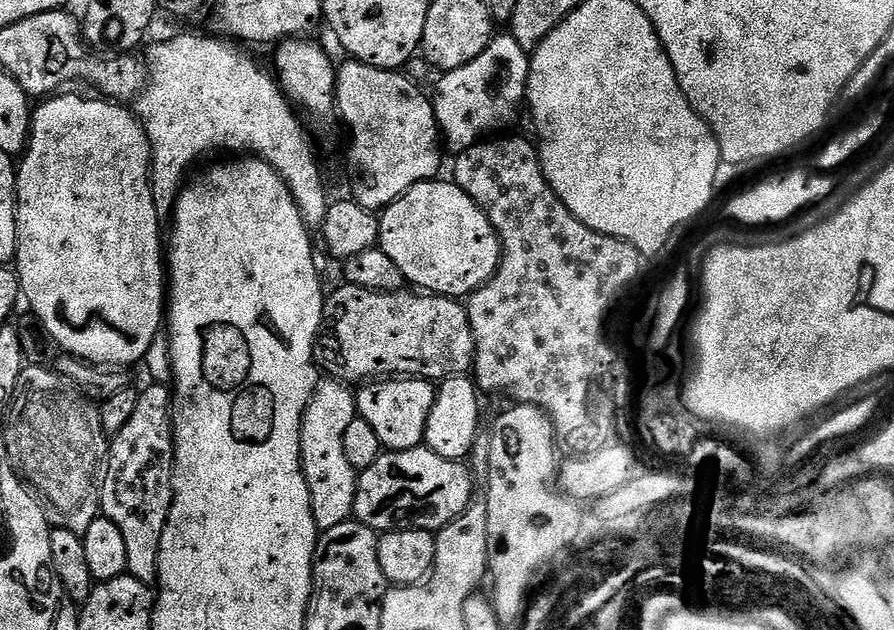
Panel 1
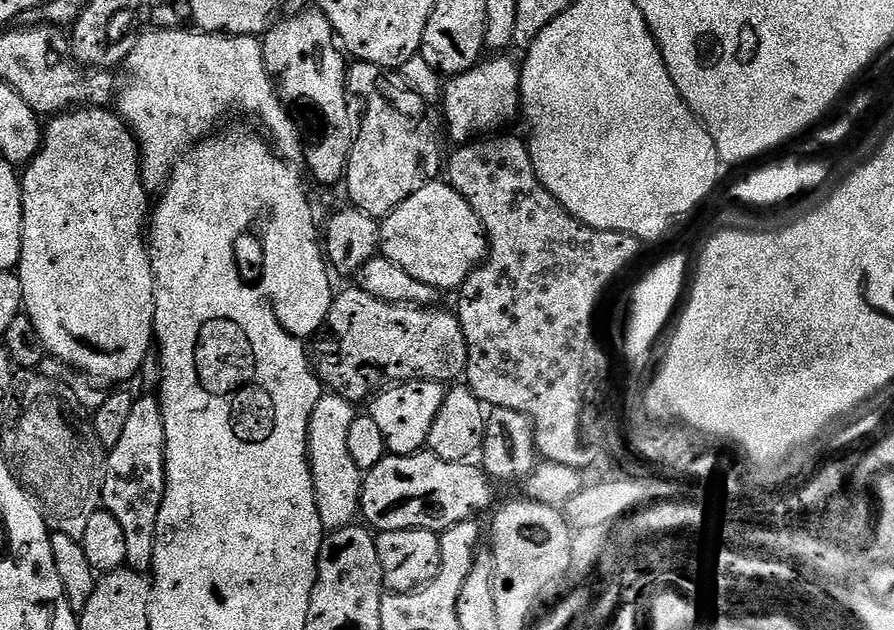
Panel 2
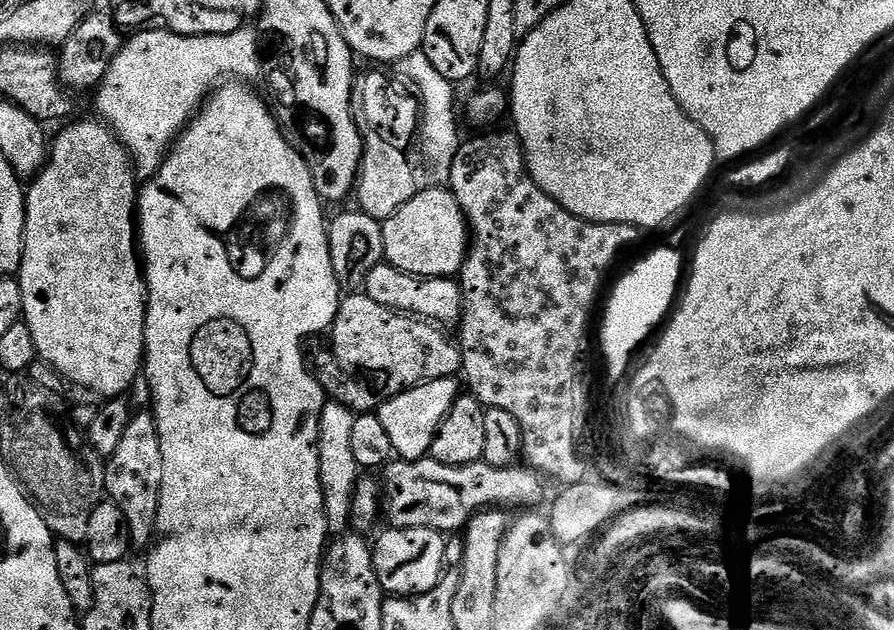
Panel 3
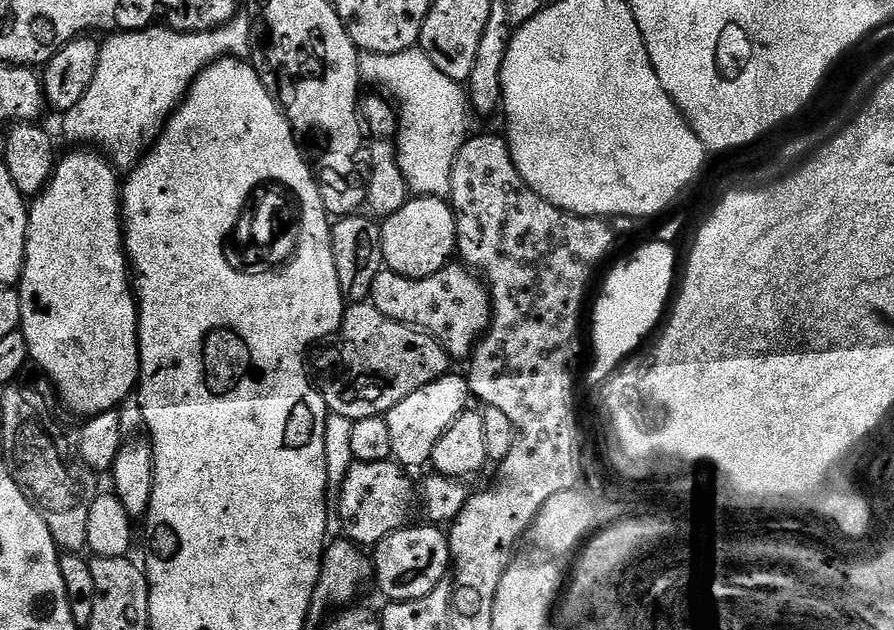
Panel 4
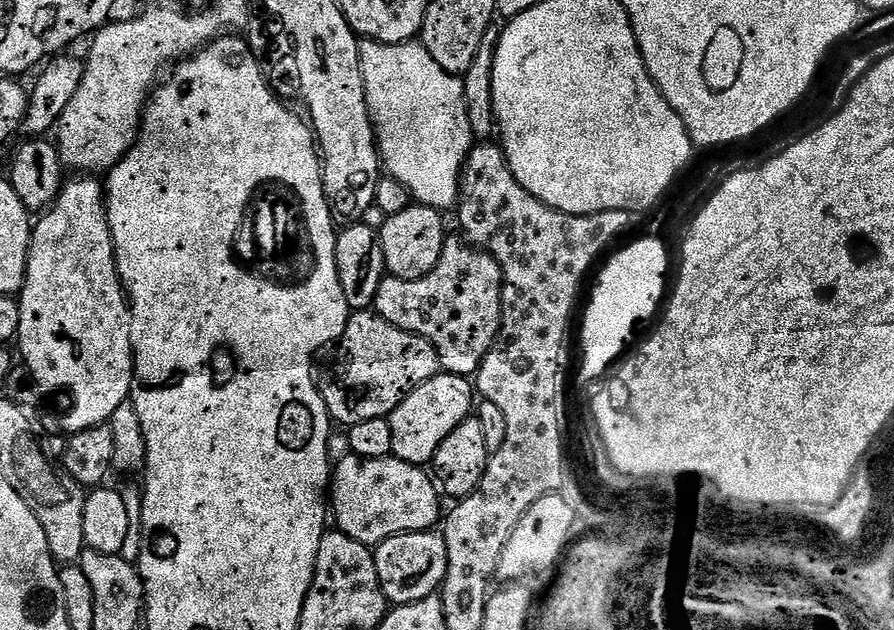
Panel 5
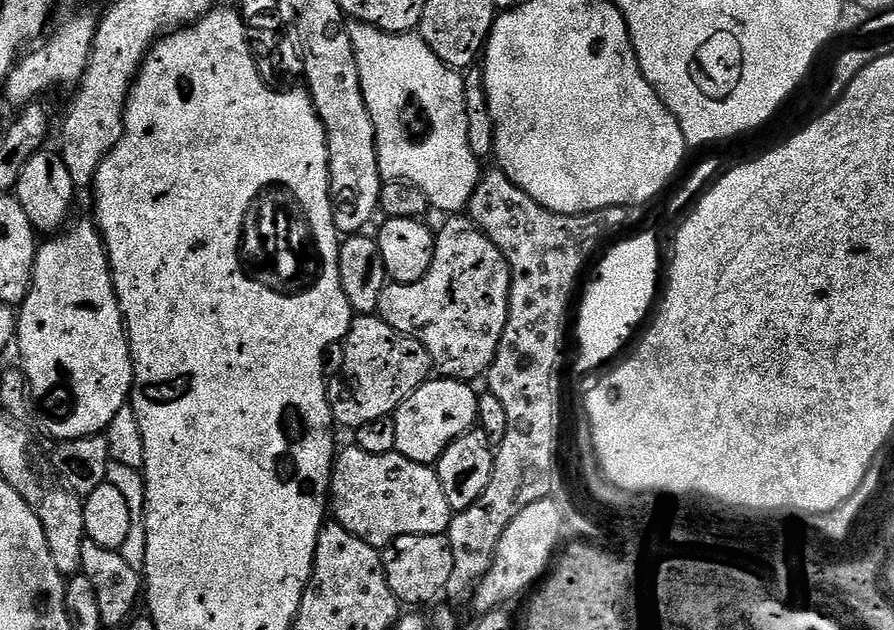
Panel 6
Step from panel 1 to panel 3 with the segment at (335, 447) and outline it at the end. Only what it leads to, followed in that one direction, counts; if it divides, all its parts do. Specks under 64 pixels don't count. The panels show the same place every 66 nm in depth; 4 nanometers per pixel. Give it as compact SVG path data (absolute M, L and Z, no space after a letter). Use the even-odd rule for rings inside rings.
M336 401L325 403L319 418L319 478L322 482L323 506L326 507L329 535L340 537L347 533L351 523L350 506L353 486L360 478L360 469L351 451L351 428L357 415Z

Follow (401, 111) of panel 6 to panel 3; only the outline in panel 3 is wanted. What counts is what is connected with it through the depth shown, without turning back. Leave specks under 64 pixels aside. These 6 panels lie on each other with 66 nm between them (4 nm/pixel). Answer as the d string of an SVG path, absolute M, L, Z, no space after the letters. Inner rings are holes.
M424 51L410 54L400 61L398 71L416 87L415 95L418 97L419 107L422 115L419 117L418 143L424 151L424 160L440 175L440 178L447 178L450 174L450 166L454 162L454 154L460 149L462 135L460 128L456 125L456 92L453 81L442 78L430 58L426 58Z

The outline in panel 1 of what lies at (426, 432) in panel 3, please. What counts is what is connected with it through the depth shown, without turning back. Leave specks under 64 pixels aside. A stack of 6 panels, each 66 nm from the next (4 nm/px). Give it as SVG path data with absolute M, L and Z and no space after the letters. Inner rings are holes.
M384 378L379 382L368 382L355 393L356 411L359 419L370 422L374 434L378 434L381 445L389 452L401 452L423 445L426 434L426 418L430 418L430 406L436 401L437 385L430 380L419 378Z

